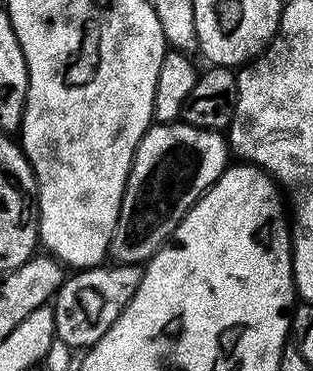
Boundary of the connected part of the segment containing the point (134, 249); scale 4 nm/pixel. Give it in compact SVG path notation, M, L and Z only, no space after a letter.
M184 121L154 122L137 146L109 255L121 265L148 261L230 163L231 152L222 132L192 127Z

